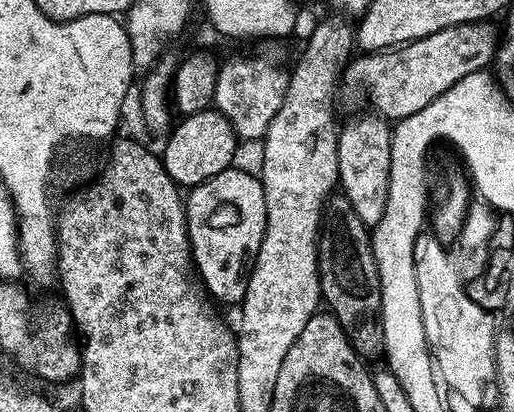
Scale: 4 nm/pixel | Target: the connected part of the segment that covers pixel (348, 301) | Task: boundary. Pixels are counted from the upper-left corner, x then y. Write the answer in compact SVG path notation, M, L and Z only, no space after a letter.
M336 193L324 204L322 230L316 240L316 260L320 274L320 298L327 310L342 325L342 333L350 341L357 355L365 361L381 358L384 355L384 322L382 321L382 293L380 292L380 274L376 268L376 258L372 252L372 240L369 228L354 213L350 201L342 193Z

